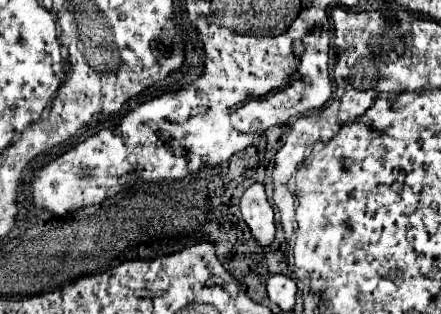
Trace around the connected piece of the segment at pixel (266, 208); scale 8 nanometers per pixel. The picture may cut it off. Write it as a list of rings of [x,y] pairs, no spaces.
[[[254,183],[244,191],[240,209],[242,209],[244,221],[252,229],[258,243],[262,247],[268,247],[274,239],[276,227],[274,227],[274,211],[272,211],[272,205],[268,203],[262,183]]]

